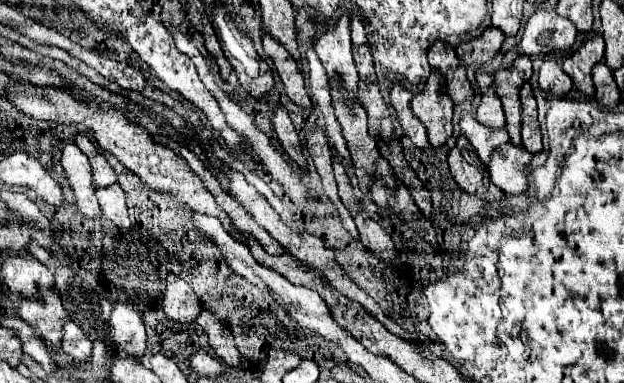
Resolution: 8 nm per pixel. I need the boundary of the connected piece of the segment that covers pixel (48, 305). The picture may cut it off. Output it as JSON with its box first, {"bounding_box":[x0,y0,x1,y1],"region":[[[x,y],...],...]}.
{"bounding_box":[16,291,70,349],"region":[[[42,291],[42,297],[44,301],[20,299],[16,303],[16,311],[26,323],[30,323],[38,331],[38,335],[48,345],[58,349],[62,343],[62,325],[70,319],[70,315],[62,307],[60,295],[52,291]]]}

